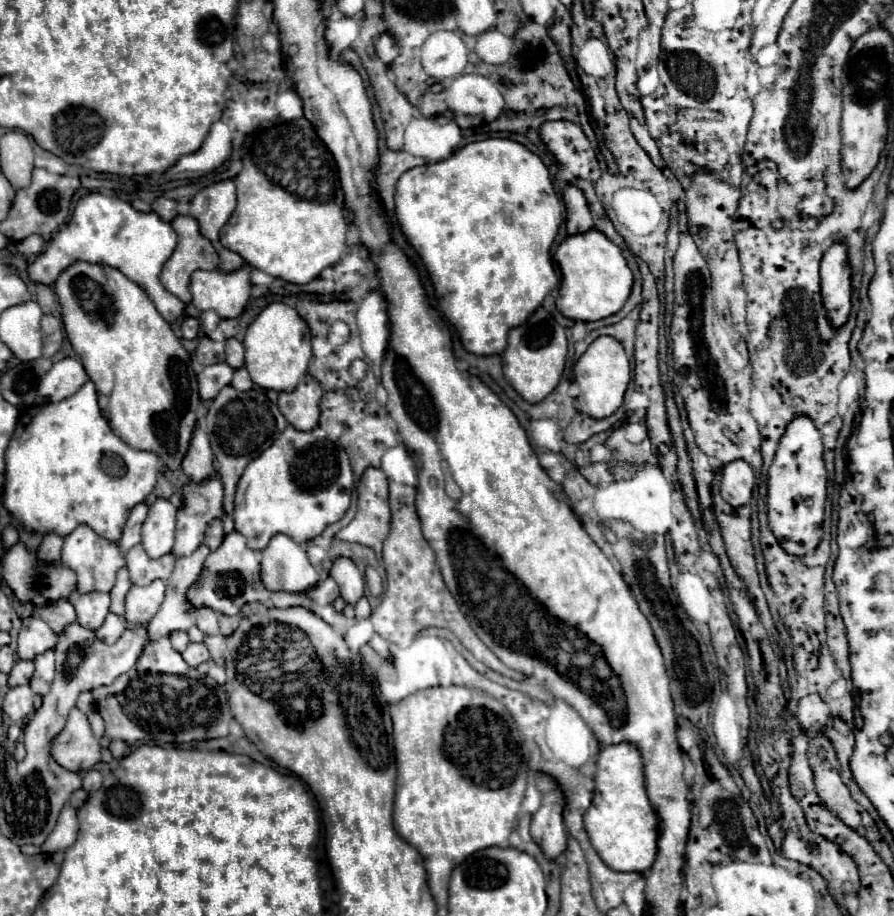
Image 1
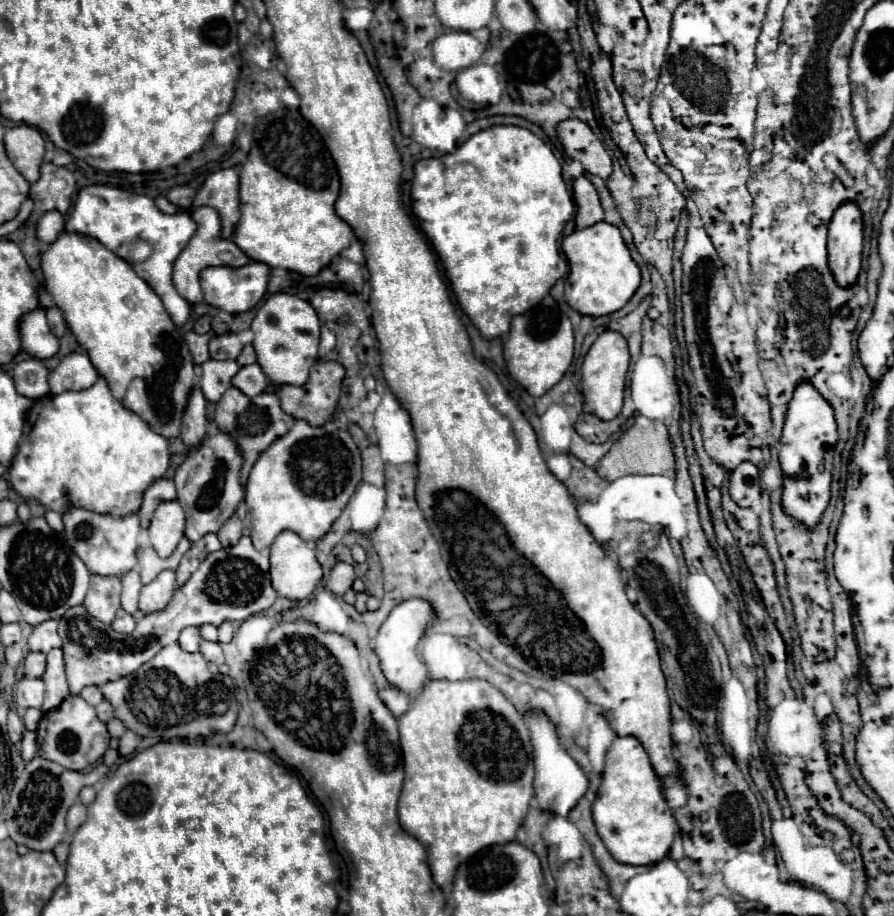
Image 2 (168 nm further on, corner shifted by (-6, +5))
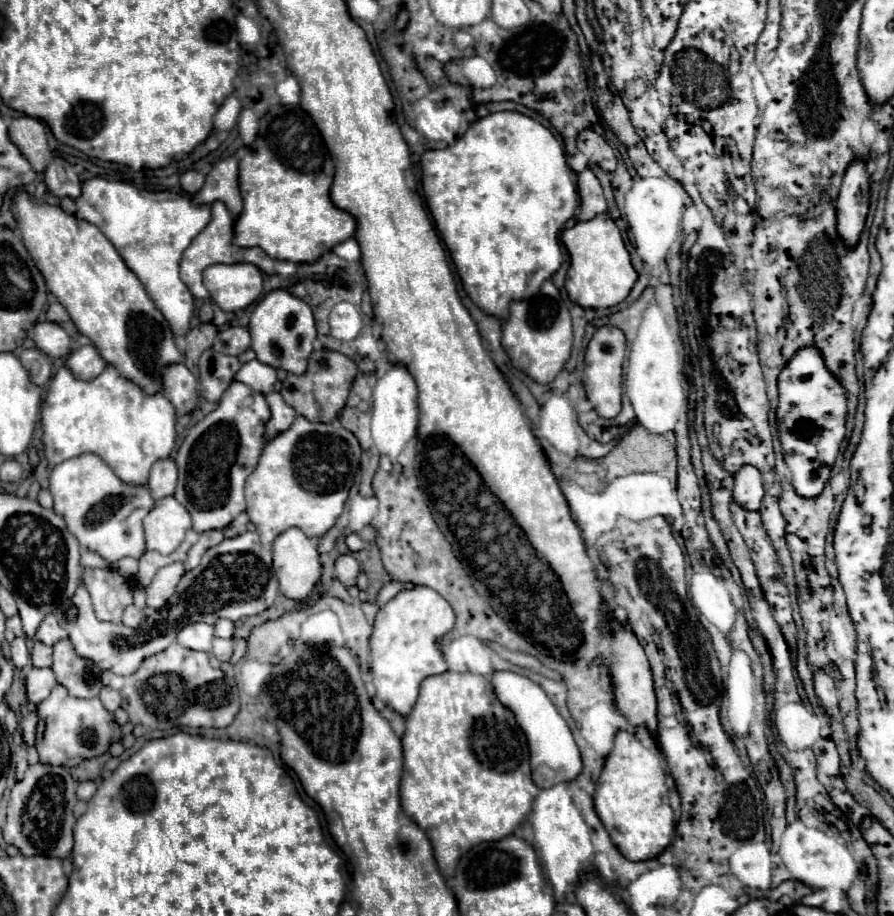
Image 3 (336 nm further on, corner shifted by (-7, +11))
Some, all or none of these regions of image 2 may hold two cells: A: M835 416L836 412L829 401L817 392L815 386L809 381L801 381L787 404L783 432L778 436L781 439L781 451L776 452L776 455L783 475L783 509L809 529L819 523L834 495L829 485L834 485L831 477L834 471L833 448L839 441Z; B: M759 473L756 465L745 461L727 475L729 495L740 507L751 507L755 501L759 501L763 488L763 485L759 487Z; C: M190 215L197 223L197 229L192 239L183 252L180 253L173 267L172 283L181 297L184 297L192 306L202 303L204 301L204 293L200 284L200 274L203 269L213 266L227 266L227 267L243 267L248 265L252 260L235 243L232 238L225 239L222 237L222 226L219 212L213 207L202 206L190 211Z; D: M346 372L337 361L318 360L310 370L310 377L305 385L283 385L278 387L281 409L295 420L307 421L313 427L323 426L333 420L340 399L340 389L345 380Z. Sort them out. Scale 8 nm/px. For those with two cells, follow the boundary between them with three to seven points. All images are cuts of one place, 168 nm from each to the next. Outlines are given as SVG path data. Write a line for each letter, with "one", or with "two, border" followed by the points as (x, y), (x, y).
A: one
B: one
C: one
D: one

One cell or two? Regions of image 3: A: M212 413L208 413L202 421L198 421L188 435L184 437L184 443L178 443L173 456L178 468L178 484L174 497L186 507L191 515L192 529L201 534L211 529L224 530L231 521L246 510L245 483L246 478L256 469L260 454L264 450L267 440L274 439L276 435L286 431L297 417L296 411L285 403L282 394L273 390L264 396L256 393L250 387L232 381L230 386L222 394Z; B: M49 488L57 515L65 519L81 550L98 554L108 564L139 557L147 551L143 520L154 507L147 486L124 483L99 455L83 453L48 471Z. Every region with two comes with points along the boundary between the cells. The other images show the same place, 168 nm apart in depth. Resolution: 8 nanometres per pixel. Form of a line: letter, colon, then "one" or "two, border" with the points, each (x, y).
A: two, border (265, 396), (270, 414), (264, 423), (264, 435), (267, 439)
B: one

